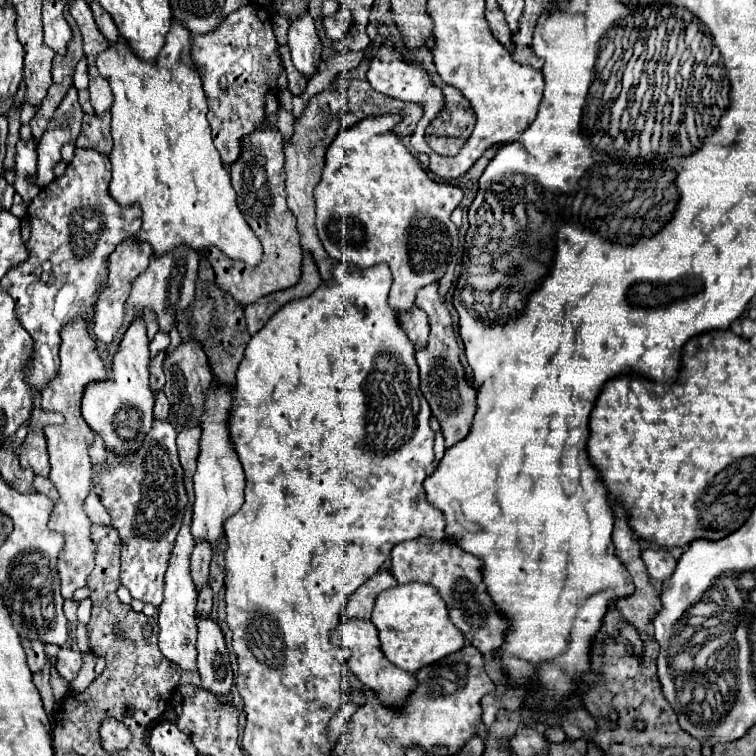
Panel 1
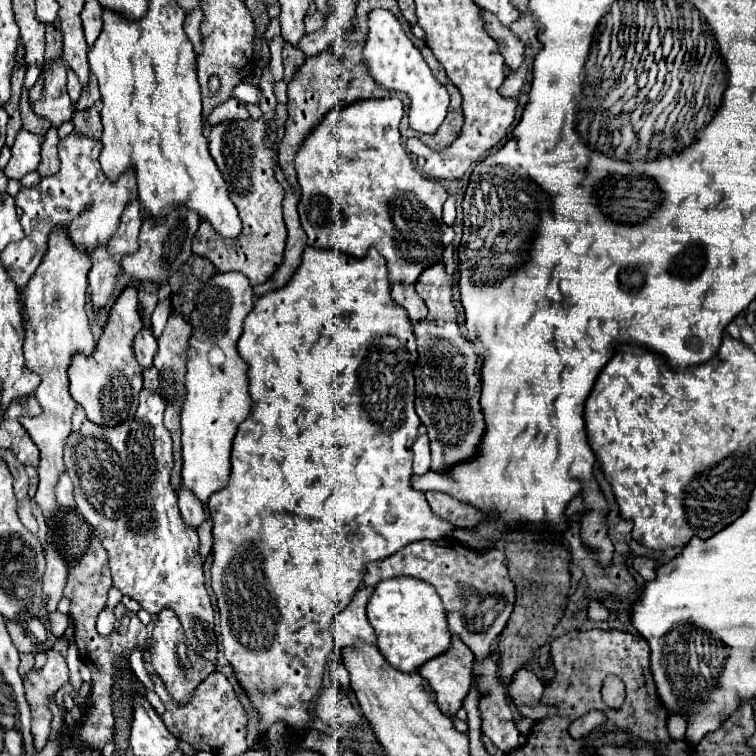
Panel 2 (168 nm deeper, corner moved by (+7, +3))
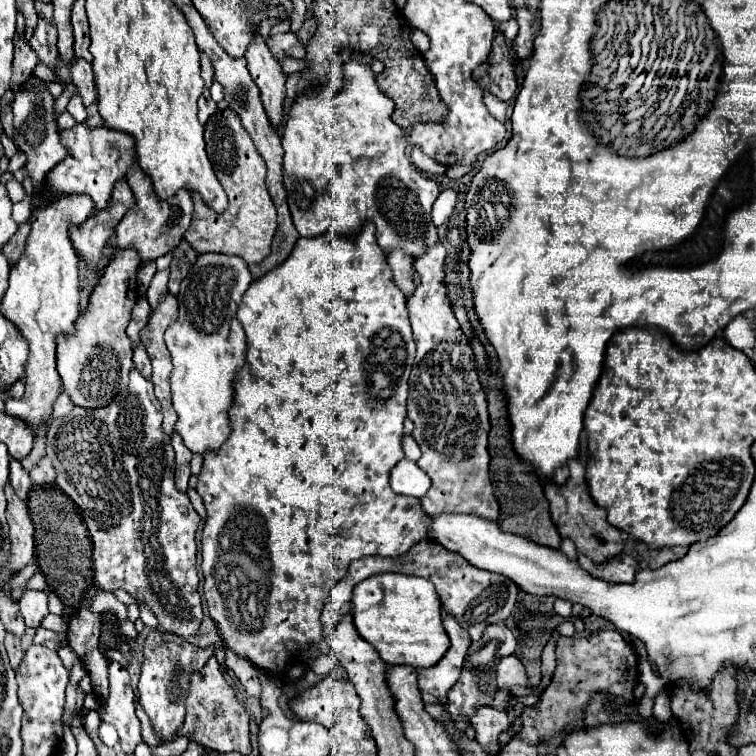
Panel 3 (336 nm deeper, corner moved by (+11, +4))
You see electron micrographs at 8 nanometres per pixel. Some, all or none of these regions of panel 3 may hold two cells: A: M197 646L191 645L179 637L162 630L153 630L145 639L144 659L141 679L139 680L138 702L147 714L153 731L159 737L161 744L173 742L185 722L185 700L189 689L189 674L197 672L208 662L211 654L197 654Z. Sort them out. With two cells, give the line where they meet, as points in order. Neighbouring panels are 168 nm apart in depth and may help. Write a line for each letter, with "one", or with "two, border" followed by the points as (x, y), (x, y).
A: one

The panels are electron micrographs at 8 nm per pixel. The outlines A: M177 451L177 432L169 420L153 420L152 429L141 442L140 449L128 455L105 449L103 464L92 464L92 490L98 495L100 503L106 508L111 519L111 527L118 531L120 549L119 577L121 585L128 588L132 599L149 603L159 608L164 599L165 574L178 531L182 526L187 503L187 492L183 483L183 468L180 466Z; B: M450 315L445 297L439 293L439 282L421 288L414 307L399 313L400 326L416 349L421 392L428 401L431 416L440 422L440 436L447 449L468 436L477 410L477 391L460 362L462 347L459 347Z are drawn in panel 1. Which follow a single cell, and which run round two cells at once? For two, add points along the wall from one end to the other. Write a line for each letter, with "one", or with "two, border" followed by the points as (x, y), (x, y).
A: one
B: two, border (414, 305), (417, 305), (427, 315), (429, 324), (428, 339), (423, 347), (416, 350)

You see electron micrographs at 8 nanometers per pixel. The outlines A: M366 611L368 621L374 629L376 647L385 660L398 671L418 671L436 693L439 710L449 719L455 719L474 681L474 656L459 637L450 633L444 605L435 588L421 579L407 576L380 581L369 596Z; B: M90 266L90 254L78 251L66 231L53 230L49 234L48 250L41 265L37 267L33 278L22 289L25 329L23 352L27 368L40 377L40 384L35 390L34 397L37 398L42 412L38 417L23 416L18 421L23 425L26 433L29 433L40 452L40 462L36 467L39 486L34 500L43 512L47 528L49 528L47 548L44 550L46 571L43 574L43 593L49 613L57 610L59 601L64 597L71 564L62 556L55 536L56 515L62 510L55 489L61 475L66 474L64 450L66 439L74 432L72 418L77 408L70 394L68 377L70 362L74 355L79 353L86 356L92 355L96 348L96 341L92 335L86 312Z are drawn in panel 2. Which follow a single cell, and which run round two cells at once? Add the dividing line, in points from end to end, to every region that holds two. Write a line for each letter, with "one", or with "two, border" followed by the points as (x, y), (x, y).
A: two, border (452, 636), (450, 638), (450, 645), (439, 654), (429, 658), (418, 670)
B: one

